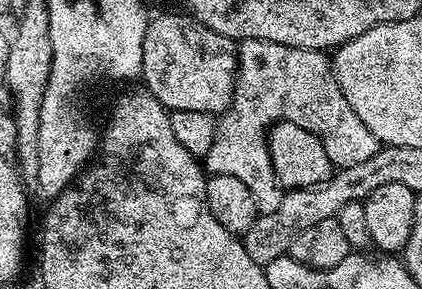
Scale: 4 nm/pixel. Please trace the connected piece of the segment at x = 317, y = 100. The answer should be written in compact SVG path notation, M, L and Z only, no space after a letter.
M241 41L236 51L234 96L228 109L216 118L214 144L210 144L202 166L209 175L238 176L250 188L250 196L254 196L257 215L274 212L280 203L282 187L276 180L268 151L268 131L276 122L293 122L298 128L314 132L336 168L362 164L378 149L374 132L346 104L325 51Z

